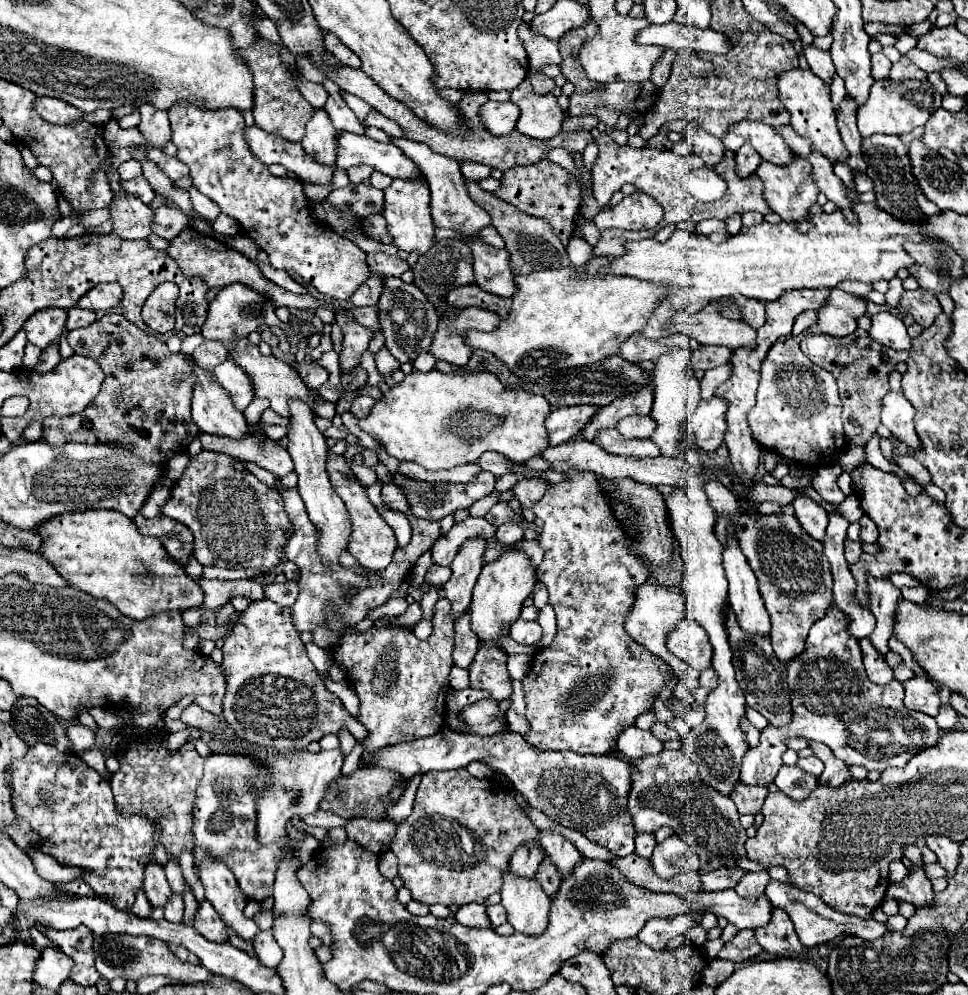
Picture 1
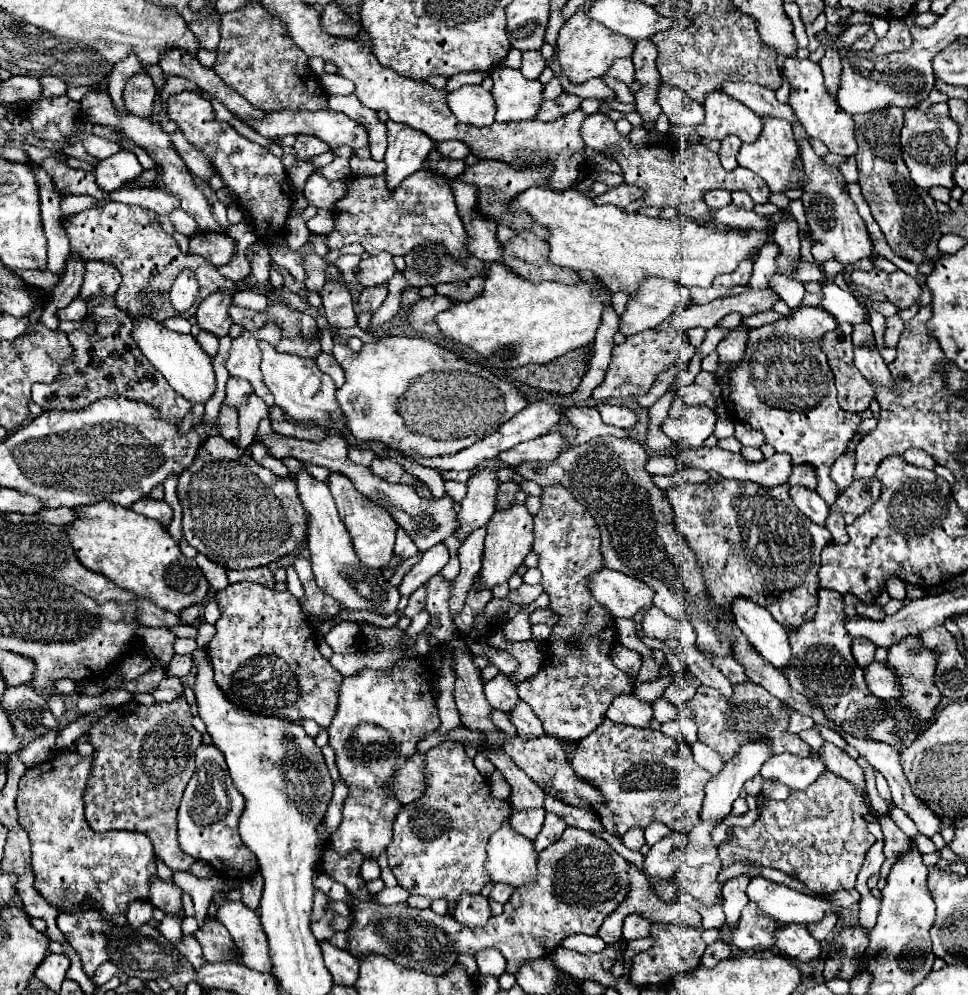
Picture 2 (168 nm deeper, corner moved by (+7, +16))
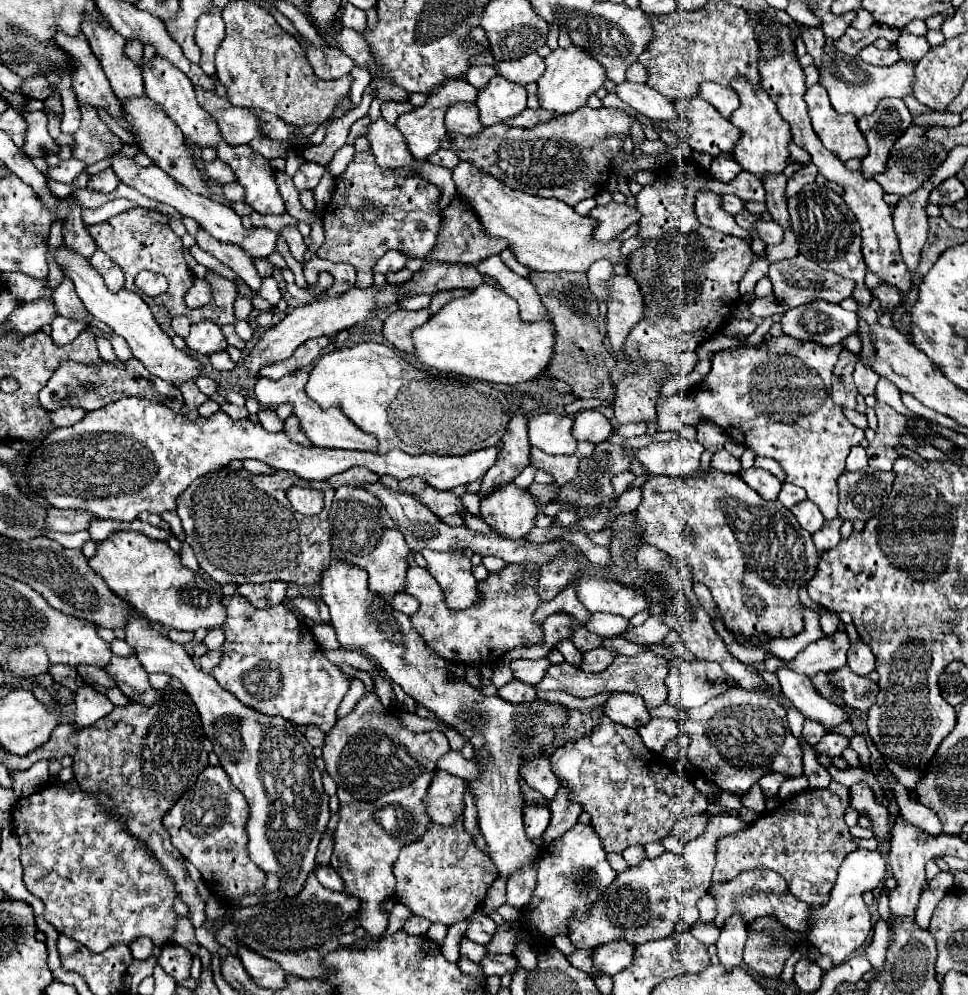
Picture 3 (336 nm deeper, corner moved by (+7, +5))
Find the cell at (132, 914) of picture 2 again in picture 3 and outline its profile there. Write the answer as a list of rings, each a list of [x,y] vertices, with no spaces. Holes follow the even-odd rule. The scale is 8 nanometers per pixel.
[[[140,937],[140,939],[136,939],[136,941],[130,943],[130,951],[132,951],[134,959],[138,959],[138,961],[146,961],[146,959],[150,959],[152,949],[154,949],[152,941],[150,941],[150,939],[144,939],[144,937]]]

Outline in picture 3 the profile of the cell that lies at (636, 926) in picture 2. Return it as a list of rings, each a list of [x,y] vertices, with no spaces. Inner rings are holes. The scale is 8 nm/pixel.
[[[624,939],[604,943],[594,949],[592,965],[602,975],[614,975],[632,963],[632,951],[634,951],[634,945],[630,945]]]

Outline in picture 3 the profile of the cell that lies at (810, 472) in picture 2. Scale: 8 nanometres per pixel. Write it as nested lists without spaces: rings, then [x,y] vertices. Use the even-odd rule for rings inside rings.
[[[784,483],[782,485],[782,491],[778,493],[778,501],[786,507],[786,509],[792,509],[796,503],[804,501],[806,499],[806,491],[792,485],[792,483]]]

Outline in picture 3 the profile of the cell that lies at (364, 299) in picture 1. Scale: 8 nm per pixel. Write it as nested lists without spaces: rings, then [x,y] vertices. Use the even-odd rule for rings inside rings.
[[[388,251],[384,253],[384,257],[376,263],[374,267],[374,273],[390,273],[390,271],[400,271],[404,269],[408,257],[406,255],[400,255],[400,251]]]

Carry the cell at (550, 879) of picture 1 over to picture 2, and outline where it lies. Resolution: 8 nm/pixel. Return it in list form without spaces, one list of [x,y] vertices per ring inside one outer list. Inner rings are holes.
[[[546,814],[546,822],[544,822],[544,826],[542,826],[538,838],[534,840],[536,852],[542,852],[544,848],[548,848],[548,846],[552,846],[556,840],[560,840],[560,836],[562,836],[564,830],[566,830],[566,822],[564,822],[564,820],[560,820],[560,818],[554,816],[554,814]]]

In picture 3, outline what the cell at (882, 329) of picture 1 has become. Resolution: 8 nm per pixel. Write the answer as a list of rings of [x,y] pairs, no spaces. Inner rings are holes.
[[[818,299],[816,303],[788,309],[780,319],[780,327],[782,335],[786,337],[828,347],[852,335],[857,329],[858,321],[856,312],[846,311],[838,303]]]

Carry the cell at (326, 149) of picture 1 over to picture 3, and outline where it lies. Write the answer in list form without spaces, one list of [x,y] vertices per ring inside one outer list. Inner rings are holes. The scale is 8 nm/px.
[[[304,163],[298,173],[294,175],[294,187],[298,191],[304,191],[304,189],[314,189],[318,183],[320,183],[320,177],[324,175],[324,167],[318,165],[318,163]]]

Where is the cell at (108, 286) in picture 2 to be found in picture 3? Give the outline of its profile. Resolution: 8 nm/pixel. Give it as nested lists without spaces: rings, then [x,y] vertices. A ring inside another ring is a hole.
[[[98,249],[98,251],[90,257],[90,261],[92,261],[94,269],[104,277],[106,287],[108,287],[110,291],[120,291],[120,289],[124,287],[124,273],[122,273],[122,269],[120,269],[108,255],[104,255],[104,251]]]

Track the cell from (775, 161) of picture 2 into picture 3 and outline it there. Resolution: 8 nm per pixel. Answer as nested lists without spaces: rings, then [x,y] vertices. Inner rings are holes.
[[[738,77],[730,83],[730,87],[740,97],[740,107],[730,117],[730,123],[740,129],[740,139],[734,147],[736,161],[744,167],[744,171],[754,173],[756,177],[762,177],[764,173],[782,173],[786,167],[786,161],[790,157],[788,143],[792,141],[788,123],[776,111],[774,101],[768,97],[768,93],[762,89],[762,85],[754,87],[748,83],[748,79]]]

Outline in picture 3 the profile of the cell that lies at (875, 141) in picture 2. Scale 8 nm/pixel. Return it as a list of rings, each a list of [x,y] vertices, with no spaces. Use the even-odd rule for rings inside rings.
[[[892,99],[896,105],[878,105],[872,115],[864,115],[858,119],[858,127],[864,133],[870,153],[862,159],[862,173],[872,177],[886,169],[888,151],[892,143],[912,125],[912,115],[902,99]]]

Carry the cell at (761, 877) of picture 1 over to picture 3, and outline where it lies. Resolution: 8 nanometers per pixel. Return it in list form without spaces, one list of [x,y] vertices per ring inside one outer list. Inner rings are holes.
[[[734,913],[726,921],[726,925],[720,929],[720,937],[716,943],[720,963],[728,971],[732,971],[734,967],[740,967],[744,943],[746,943],[746,923],[742,921],[742,917],[738,913]]]

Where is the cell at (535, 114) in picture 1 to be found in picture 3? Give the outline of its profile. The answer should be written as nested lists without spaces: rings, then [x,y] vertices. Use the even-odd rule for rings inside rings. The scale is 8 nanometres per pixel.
[[[500,75],[492,77],[484,89],[478,89],[476,107],[480,111],[480,123],[490,127],[522,113],[526,109],[526,95],[524,85],[512,83]]]

